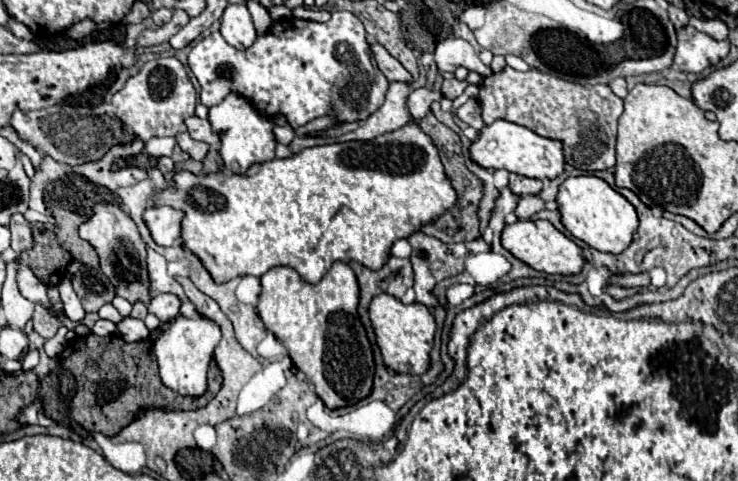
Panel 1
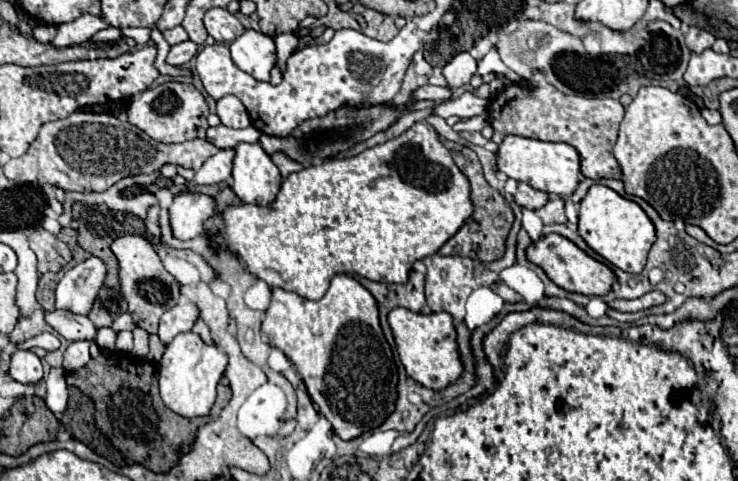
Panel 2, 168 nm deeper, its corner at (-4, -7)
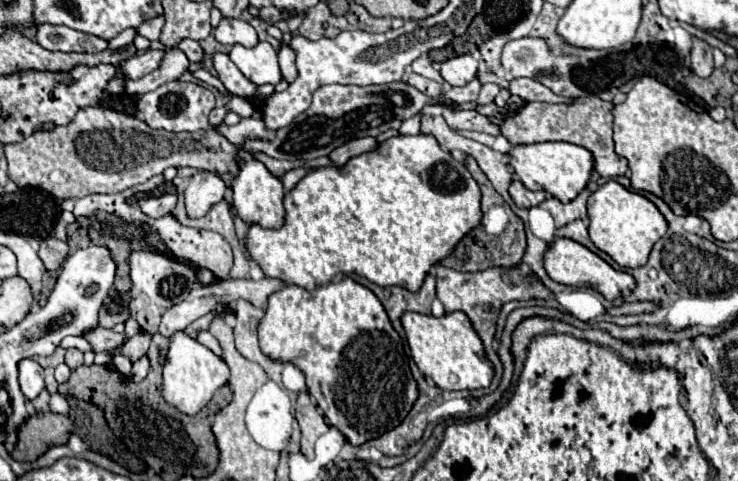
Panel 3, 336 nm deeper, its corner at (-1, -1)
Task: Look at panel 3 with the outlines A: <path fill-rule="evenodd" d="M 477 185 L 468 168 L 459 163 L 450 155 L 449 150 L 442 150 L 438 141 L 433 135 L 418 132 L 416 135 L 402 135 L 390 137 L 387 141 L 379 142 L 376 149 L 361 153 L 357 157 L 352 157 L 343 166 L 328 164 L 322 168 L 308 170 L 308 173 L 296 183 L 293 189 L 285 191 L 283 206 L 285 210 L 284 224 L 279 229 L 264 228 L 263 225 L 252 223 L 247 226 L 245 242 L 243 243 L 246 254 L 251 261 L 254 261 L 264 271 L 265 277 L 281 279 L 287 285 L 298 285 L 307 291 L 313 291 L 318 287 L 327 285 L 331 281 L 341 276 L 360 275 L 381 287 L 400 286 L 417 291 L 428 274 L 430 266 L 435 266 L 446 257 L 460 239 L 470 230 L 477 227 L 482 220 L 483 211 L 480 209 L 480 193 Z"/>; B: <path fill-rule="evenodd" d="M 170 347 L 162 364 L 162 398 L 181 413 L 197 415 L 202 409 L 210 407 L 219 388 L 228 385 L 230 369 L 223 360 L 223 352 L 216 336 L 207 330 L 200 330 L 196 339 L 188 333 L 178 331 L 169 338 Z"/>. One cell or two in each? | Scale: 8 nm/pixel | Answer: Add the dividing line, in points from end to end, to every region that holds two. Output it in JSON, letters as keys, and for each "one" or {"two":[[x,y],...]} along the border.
{"A":"one","B":{"two":[[195,339],[209,348],[222,358]]}}

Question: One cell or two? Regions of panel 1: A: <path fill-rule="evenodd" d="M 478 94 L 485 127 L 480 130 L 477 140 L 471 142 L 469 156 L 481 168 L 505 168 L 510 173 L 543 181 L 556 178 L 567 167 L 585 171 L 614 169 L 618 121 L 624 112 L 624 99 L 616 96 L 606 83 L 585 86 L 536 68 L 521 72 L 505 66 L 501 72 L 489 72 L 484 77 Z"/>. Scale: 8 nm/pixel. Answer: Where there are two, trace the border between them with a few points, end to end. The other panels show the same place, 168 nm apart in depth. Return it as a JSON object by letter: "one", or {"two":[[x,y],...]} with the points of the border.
{"A":{"two":[[485,125],[502,118],[524,125],[544,137],[557,139],[567,166]]}}

